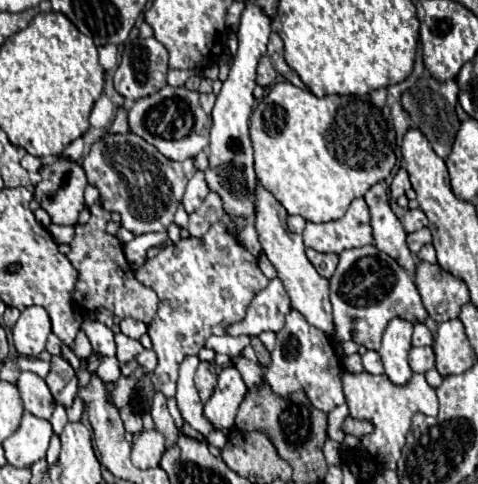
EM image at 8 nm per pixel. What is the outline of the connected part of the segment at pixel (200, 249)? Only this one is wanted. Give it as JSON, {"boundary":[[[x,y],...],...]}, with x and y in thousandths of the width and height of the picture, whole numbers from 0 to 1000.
{"boundary":[[[469,444],[456,461],[448,461],[435,481],[418,494],[393,490],[377,494],[368,506],[343,510],[322,535],[310,535],[289,560],[285,576],[297,581],[297,589],[314,593],[331,610],[331,643],[310,671],[310,692],[322,709],[322,725],[331,733],[331,758],[322,762],[318,791],[331,808],[339,808],[347,820],[360,820],[368,812],[368,779],[372,779],[372,754],[389,733],[414,733],[414,725],[427,717],[427,705],[448,688],[444,680],[456,680],[456,692],[469,688],[473,671],[506,663],[519,638],[519,626],[531,618],[531,610],[548,601],[565,581],[544,560],[536,531],[494,494],[485,481],[490,469],[510,469],[519,457],[510,448],[494,444]]]}

